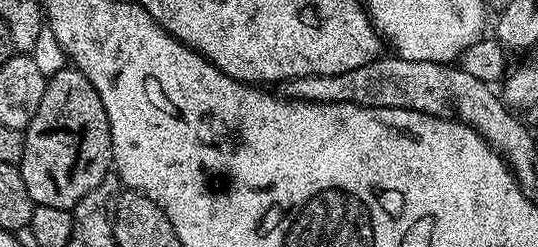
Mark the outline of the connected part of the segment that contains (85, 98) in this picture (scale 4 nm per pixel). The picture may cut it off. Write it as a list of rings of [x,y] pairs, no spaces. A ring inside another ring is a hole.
[[[65,68],[48,78],[42,104],[24,131],[24,151],[18,165],[35,205],[67,210],[86,192],[98,188],[113,169],[110,120],[102,108],[102,96],[94,92],[94,84],[80,70]]]

